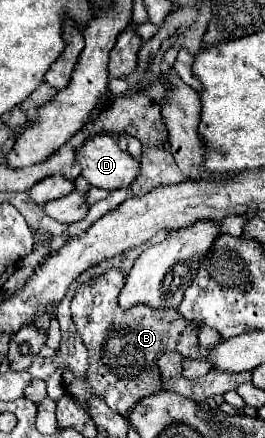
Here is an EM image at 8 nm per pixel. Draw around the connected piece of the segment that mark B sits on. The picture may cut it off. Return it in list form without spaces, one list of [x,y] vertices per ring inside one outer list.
[[[109,270],[77,288],[71,312],[77,332],[89,350],[89,370],[83,378],[71,374],[71,370],[63,372],[63,386],[69,396],[87,404],[95,394],[117,414],[129,412],[141,398],[159,392],[161,378],[157,360],[163,352],[179,352],[183,358],[201,358],[201,348],[197,346],[197,324],[185,320],[171,308],[151,310],[141,304],[123,312],[117,304],[123,282],[125,278],[119,270]]]

